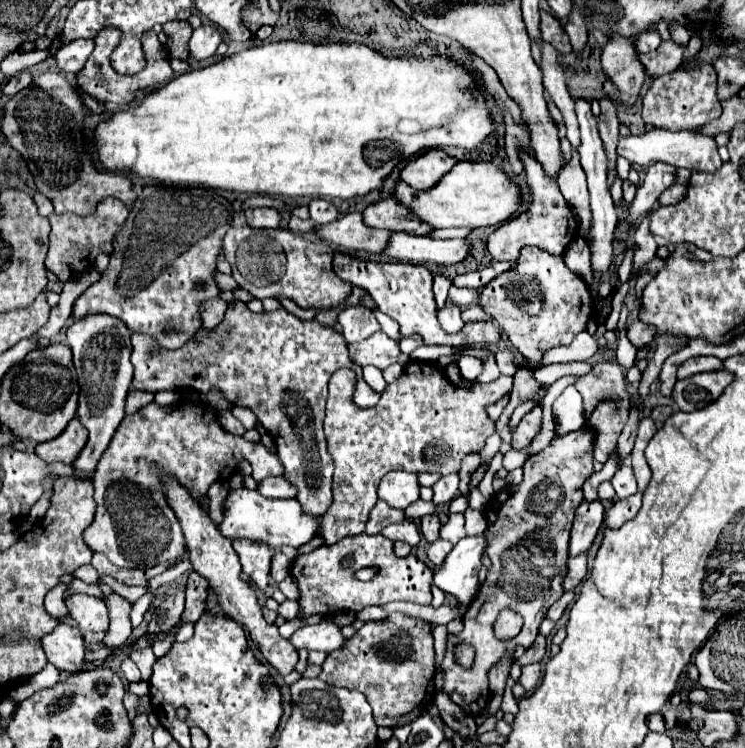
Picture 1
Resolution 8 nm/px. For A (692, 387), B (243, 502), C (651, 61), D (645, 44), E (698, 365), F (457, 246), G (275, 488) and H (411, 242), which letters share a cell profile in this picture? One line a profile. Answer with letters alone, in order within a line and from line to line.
A
B
C
D
E
F H
G

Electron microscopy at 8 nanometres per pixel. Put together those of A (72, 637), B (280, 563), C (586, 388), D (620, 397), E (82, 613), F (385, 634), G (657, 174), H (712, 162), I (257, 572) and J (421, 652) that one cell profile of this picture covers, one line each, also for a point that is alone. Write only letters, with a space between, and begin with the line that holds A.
A
B
C D
E
F J
G
H
I

